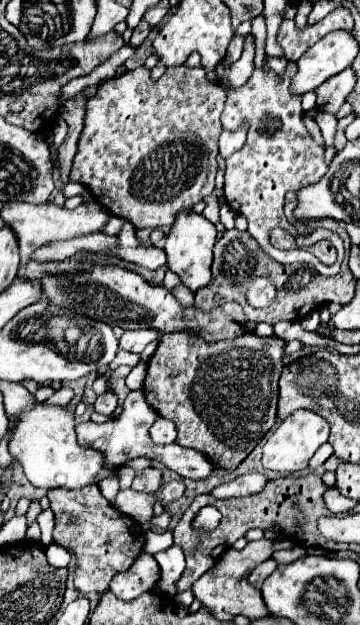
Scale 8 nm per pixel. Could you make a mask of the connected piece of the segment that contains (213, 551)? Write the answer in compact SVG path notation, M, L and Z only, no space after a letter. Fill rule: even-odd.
M309 474L309 476L287 476L287 478L277 478L271 480L263 492L255 494L255 496L245 496L245 498L225 498L225 500L217 500L211 498L211 494L199 494L195 496L193 504L189 506L189 510L181 516L179 524L173 530L175 536L175 544L179 544L185 550L187 556L187 568L181 576L181 580L177 582L177 592L189 590L193 586L193 582L197 578L201 578L217 560L219 556L233 546L233 542L241 536L247 534L247 530L251 528L261 528L267 530L269 526L277 524L281 526L281 532L285 538L293 538L295 544L301 546L319 546L321 548L321 534L317 530L317 518L319 516L333 516L333 512L329 512L325 508L323 502L323 492L327 490L327 486L321 482L319 476ZM203 506L215 506L223 518L219 522L219 526L211 532L197 532L193 528L193 518L197 516L197 510L201 510Z

